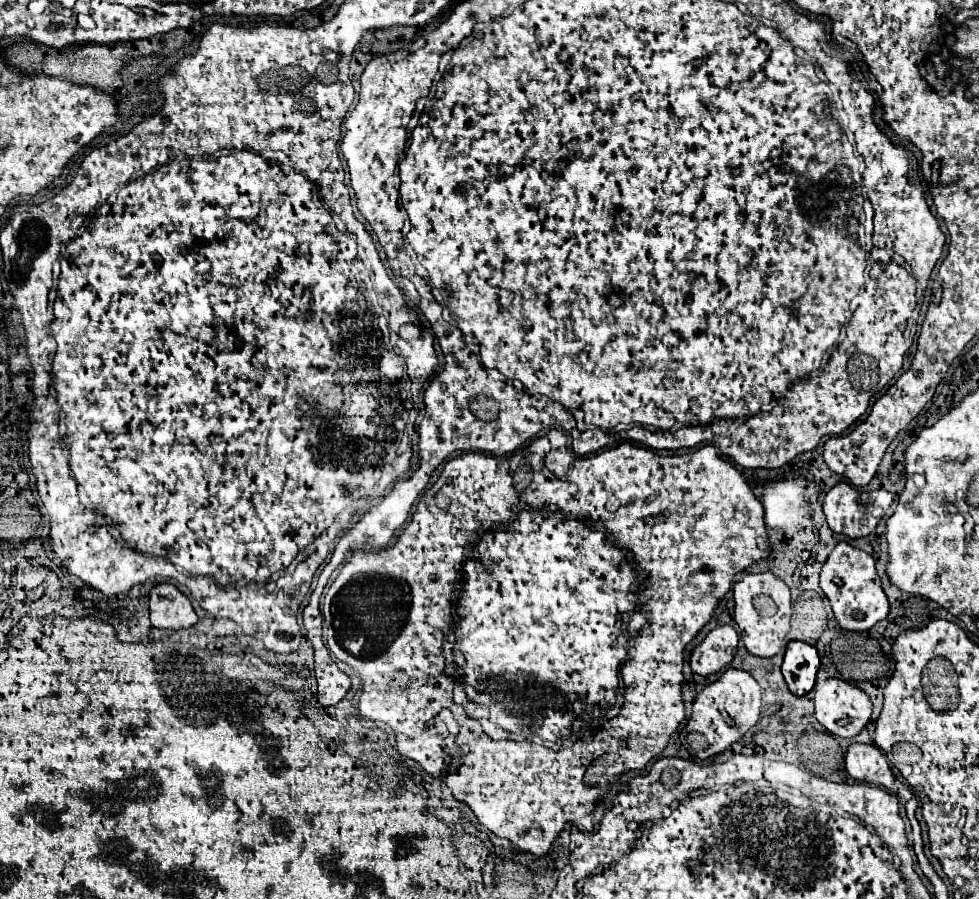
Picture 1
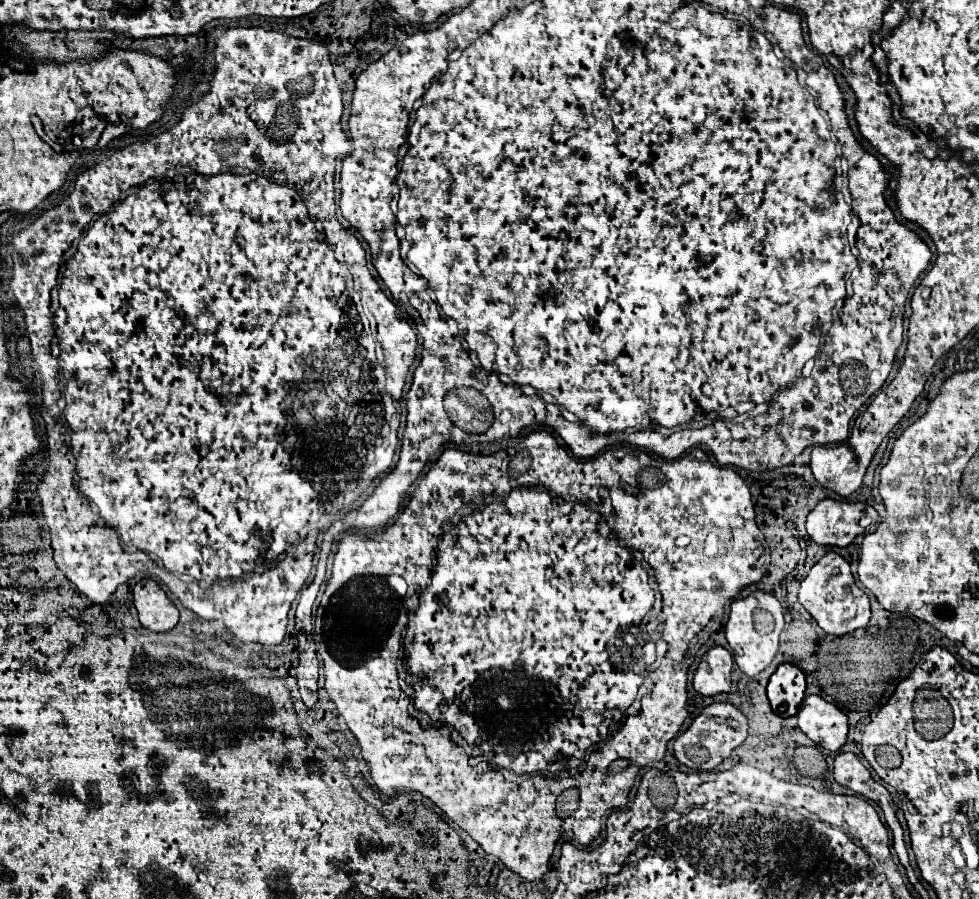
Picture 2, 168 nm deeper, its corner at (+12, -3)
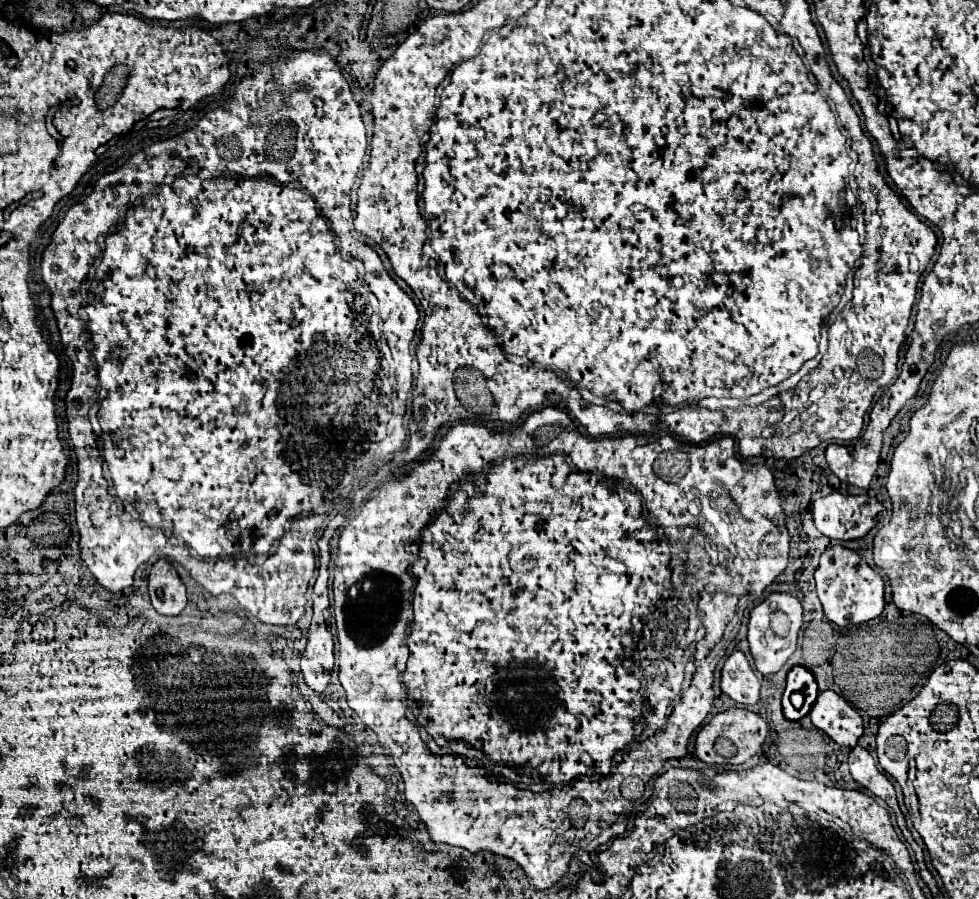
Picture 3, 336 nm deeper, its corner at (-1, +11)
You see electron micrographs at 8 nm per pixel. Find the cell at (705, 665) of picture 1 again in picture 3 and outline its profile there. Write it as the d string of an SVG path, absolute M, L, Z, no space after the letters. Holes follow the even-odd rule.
M740 650L726 658L720 688L738 704L756 704L760 700L760 680Z

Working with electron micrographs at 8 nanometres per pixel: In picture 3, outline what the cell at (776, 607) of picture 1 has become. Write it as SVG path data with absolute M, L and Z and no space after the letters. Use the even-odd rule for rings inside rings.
M770 594L764 602L760 602L752 612L750 612L750 622L748 622L748 644L750 644L750 654L754 658L756 670L760 674L776 674L786 660L794 654L796 650L796 638L802 628L802 604L798 598L790 594Z

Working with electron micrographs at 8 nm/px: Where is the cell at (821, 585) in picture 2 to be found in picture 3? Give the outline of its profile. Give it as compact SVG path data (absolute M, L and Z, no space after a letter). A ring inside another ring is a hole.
M840 544L830 546L820 556L820 566L816 570L816 592L824 606L828 620L834 620L840 626L864 624L878 618L884 610L884 580L872 570L856 552Z

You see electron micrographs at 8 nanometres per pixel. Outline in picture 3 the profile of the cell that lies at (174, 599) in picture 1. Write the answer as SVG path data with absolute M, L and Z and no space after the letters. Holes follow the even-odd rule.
M160 558L150 572L148 578L148 588L150 588L150 598L152 606L158 614L164 616L178 616L184 606L186 606L186 588L176 572L176 568Z

